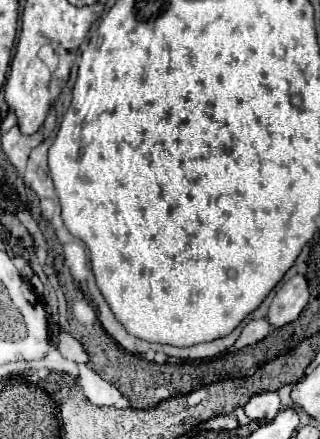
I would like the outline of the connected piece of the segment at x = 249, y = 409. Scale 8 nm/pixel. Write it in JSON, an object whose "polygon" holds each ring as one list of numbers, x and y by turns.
{"polygon":[[276,391,254,395,254,397,244,405,244,411,246,411,246,415,248,415,252,421,268,423,268,421,272,421,272,419,278,415,278,411,280,411,280,397,278,397]]}

